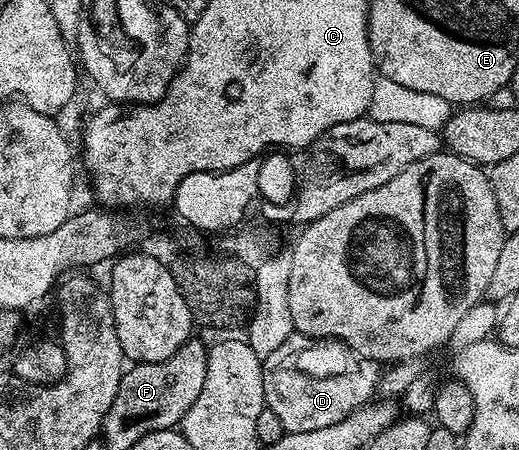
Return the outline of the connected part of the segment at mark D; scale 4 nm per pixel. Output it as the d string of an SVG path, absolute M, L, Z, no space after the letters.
M275 349L262 362L262 388L266 409L274 412L285 434L290 432L314 432L317 428L330 428L338 420L346 420L358 408L367 406L377 397L382 373L381 363L364 358L353 350L348 353L350 366L338 372L340 378L310 380L290 372L280 372L280 349Z

